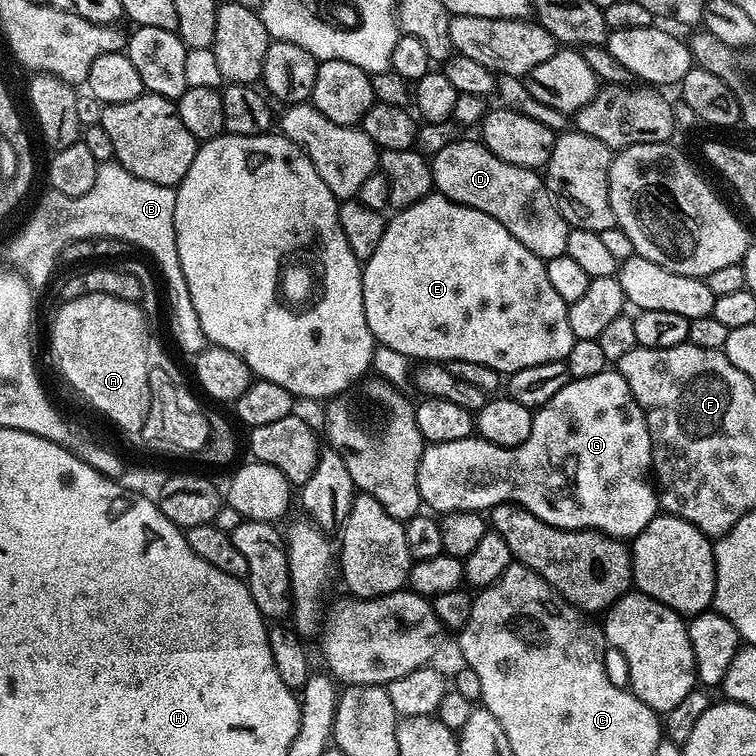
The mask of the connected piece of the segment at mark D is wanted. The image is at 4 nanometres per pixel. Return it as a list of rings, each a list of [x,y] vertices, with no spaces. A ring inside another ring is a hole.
[[[474,138],[451,141],[430,163],[433,185],[439,195],[490,215],[531,253],[546,262],[565,255],[571,229],[537,171],[504,162],[483,141]]]

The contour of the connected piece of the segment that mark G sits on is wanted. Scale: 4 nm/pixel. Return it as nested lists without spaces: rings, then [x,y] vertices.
[[[605,370],[602,374],[594,374],[594,378],[578,378],[577,380],[569,379],[566,386],[562,386],[562,390],[558,390],[558,394],[554,394],[554,398],[550,398],[550,402],[546,402],[541,408],[535,409],[532,417],[532,425],[530,426],[530,438],[526,438],[526,442],[522,442],[522,446],[517,448],[503,448],[502,446],[494,446],[488,440],[482,440],[475,435],[470,435],[465,440],[458,442],[442,442],[441,444],[428,444],[425,447],[422,458],[418,462],[418,490],[420,491],[420,499],[425,505],[428,504],[433,513],[447,514],[449,512],[479,512],[481,514],[487,513],[494,506],[499,504],[514,503],[521,504],[526,510],[533,512],[538,518],[542,518],[542,522],[546,522],[550,526],[558,526],[559,528],[588,528],[591,532],[605,532],[608,536],[615,536],[617,538],[634,538],[649,522],[658,515],[658,492],[654,487],[653,481],[650,479],[652,472],[652,435],[648,429],[648,418],[644,414],[644,408],[638,406],[638,402],[634,398],[634,394],[630,390],[630,386],[626,386],[626,378],[622,378],[619,370]]]

